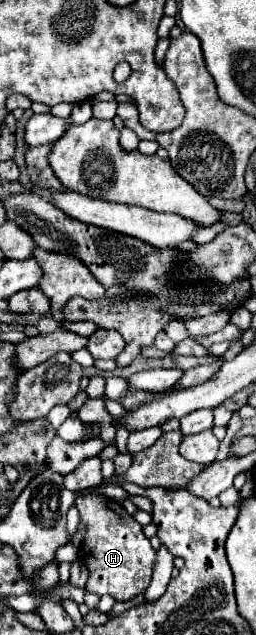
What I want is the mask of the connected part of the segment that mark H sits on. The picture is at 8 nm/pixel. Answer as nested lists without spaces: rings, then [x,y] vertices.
[[[95,488],[77,492],[75,508],[85,524],[85,538],[79,546],[79,560],[87,566],[87,592],[111,594],[115,600],[125,602],[137,594],[143,594],[151,584],[151,570],[155,566],[155,550],[145,538],[141,524],[115,500],[103,496]]]

